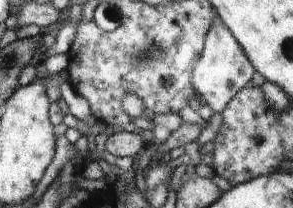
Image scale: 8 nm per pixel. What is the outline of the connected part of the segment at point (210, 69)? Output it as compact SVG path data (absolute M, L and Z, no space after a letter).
M217 16L216 22L213 22L212 30L208 31L204 51L195 62L192 71L192 86L199 98L203 98L214 113L223 113L227 109L228 103L245 86L249 85L255 70L256 68L253 67L251 60L245 55L244 48L240 46L236 36L227 29Z

